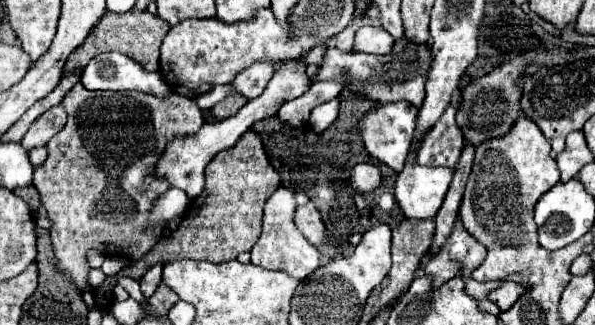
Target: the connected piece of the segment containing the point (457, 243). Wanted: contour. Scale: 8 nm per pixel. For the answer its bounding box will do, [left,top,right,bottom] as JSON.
[424,219,500,299]

